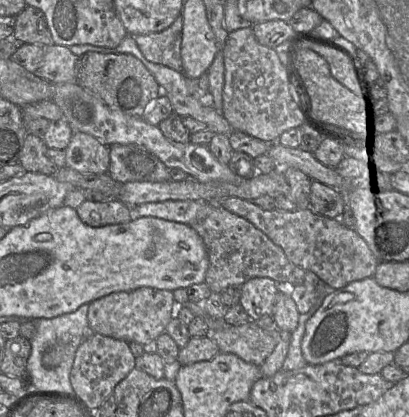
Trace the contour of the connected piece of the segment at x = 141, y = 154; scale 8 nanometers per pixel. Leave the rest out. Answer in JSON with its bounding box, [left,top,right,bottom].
[107,145,169,182]

